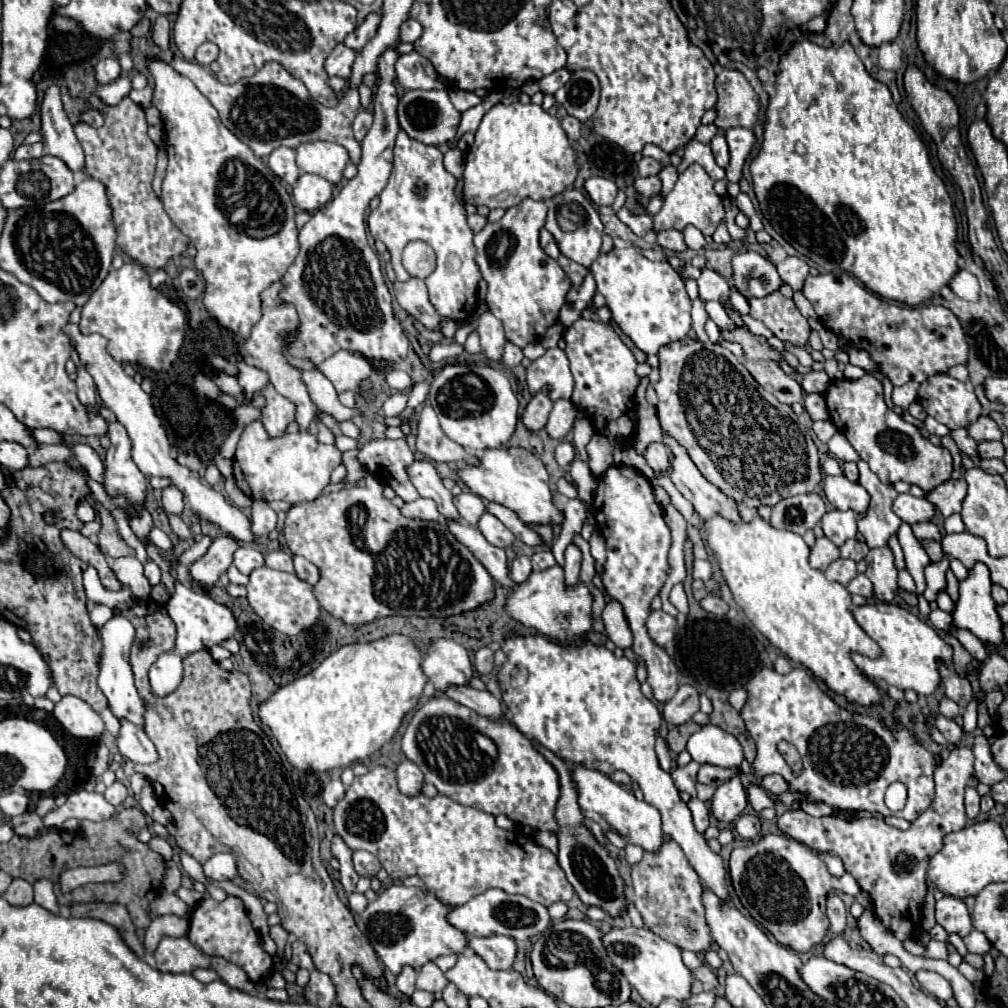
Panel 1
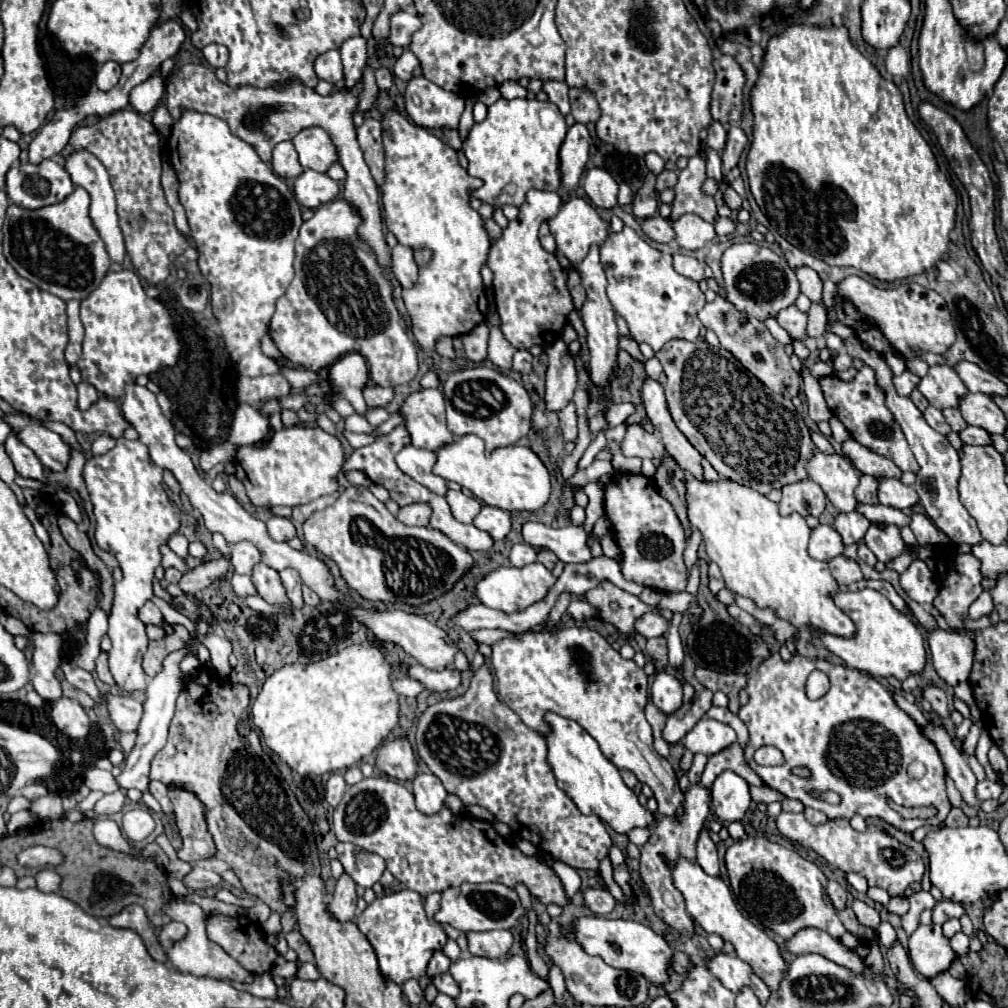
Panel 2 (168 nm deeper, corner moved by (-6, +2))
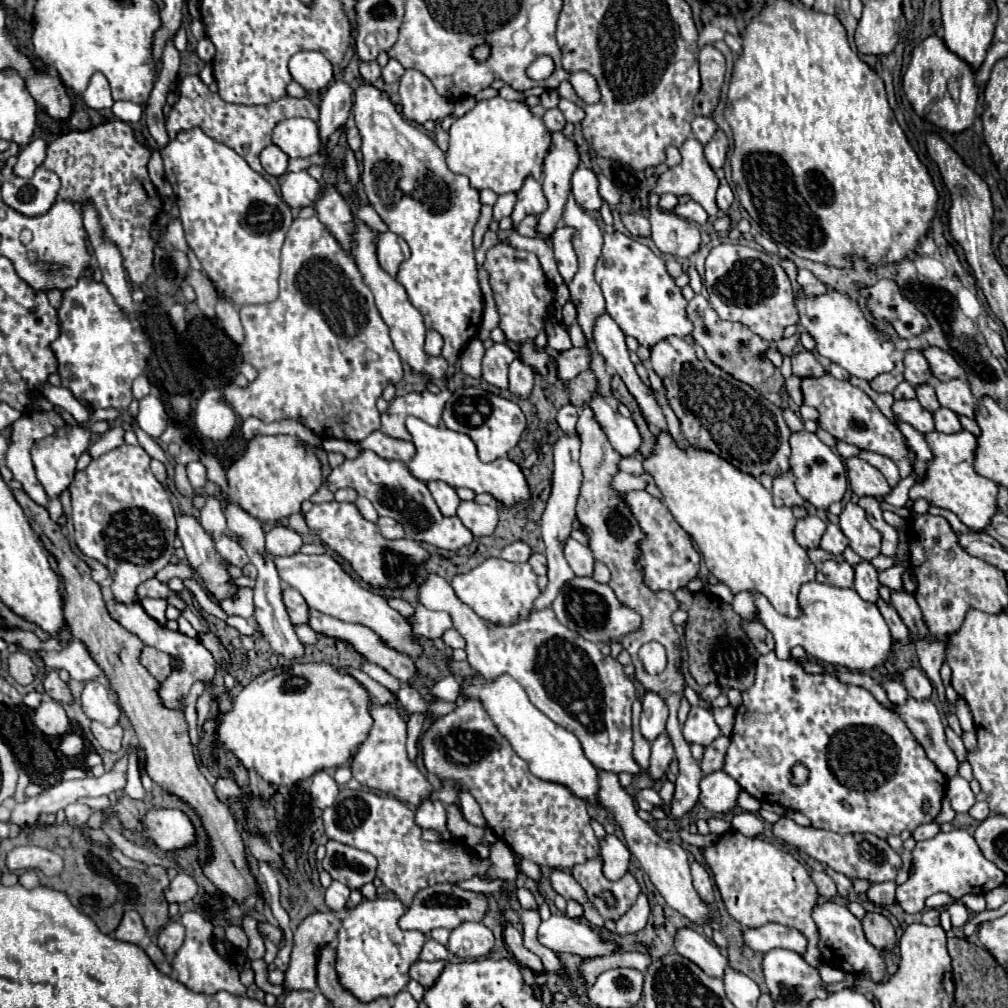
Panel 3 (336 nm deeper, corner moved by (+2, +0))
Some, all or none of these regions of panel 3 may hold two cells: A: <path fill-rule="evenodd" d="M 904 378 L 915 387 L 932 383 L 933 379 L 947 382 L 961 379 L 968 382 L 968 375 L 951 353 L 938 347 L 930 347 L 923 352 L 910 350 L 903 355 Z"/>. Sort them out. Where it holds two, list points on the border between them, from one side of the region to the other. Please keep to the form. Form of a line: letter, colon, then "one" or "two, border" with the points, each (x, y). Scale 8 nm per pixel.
A: two, border (923, 352), (923, 356), (929, 365), (932, 379)

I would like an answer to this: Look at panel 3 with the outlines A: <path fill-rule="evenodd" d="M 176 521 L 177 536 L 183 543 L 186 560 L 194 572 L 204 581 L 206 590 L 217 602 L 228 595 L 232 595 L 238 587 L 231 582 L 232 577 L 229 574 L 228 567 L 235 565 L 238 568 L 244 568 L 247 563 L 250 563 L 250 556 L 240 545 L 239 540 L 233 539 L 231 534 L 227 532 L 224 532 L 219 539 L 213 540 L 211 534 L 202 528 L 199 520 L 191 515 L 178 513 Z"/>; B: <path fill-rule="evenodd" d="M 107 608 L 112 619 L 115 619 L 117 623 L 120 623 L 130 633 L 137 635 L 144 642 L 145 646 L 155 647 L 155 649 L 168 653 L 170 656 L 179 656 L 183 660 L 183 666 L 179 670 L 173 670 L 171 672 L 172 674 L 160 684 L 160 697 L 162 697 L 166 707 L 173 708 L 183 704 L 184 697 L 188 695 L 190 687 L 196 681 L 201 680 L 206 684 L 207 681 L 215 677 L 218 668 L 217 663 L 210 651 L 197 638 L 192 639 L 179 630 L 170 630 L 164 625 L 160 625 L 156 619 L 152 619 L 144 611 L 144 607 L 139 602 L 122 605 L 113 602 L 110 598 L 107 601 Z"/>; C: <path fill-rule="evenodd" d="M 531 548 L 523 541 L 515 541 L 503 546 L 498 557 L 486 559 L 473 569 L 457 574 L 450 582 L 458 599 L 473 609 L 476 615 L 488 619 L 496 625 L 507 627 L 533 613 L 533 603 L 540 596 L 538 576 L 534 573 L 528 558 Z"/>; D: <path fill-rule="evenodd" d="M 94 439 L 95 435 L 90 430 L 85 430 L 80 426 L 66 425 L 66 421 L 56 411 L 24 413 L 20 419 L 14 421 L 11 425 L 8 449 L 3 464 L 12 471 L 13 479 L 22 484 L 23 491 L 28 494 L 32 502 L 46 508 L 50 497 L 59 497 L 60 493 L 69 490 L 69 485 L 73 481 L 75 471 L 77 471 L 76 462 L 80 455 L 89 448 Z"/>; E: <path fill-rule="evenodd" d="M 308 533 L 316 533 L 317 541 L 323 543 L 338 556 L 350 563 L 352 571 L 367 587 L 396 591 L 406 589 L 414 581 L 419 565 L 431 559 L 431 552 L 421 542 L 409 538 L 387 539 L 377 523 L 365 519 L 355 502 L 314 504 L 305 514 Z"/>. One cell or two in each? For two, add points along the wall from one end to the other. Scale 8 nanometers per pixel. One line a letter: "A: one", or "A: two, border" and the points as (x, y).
A: two, border (215, 540), (215, 550), (229, 565)
B: one
C: two, border (498, 557), (510, 561), (526, 562)
D: two, border (66, 425), (40, 438), (30, 448), (35, 475), (49, 497)
E: one

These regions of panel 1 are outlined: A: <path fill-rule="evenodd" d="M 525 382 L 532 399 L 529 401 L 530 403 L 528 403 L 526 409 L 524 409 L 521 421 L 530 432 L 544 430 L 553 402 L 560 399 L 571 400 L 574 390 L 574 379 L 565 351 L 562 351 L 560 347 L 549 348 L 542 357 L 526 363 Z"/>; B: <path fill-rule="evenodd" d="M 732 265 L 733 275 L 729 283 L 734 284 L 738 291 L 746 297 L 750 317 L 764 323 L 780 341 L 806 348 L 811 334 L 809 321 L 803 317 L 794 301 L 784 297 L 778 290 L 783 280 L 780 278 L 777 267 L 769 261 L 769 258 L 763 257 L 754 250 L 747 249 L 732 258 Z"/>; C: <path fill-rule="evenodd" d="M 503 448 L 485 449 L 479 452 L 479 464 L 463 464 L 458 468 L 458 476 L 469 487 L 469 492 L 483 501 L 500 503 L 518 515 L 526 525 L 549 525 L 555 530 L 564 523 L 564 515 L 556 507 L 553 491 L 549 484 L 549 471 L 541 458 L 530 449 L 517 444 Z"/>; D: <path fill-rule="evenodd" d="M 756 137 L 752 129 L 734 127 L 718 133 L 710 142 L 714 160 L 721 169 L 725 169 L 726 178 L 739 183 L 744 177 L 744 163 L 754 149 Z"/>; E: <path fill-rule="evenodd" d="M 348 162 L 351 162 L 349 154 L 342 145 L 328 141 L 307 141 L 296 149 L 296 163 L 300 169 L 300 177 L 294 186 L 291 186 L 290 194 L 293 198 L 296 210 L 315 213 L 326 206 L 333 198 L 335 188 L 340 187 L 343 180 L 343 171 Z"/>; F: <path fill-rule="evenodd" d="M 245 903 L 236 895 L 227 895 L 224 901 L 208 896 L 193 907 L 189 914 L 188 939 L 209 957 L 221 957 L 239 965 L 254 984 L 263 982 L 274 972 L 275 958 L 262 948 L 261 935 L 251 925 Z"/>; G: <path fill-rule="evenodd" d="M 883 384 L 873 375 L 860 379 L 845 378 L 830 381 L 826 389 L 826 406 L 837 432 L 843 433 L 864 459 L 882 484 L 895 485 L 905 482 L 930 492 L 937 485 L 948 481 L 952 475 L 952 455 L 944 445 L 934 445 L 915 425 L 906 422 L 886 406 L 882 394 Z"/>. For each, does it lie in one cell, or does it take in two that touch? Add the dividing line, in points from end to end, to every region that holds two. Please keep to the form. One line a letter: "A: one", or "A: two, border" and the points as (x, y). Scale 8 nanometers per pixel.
A: two, border (532, 396), (545, 387), (548, 390), (548, 398), (552, 402)
B: two, border (777, 290), (773, 290), (764, 296), (750, 297), (747, 300)
C: one
D: two, border (724, 133), (729, 150), (729, 162), (725, 169)
E: two, border (302, 173), (309, 172), (322, 176), (334, 188)
F: one
G: one

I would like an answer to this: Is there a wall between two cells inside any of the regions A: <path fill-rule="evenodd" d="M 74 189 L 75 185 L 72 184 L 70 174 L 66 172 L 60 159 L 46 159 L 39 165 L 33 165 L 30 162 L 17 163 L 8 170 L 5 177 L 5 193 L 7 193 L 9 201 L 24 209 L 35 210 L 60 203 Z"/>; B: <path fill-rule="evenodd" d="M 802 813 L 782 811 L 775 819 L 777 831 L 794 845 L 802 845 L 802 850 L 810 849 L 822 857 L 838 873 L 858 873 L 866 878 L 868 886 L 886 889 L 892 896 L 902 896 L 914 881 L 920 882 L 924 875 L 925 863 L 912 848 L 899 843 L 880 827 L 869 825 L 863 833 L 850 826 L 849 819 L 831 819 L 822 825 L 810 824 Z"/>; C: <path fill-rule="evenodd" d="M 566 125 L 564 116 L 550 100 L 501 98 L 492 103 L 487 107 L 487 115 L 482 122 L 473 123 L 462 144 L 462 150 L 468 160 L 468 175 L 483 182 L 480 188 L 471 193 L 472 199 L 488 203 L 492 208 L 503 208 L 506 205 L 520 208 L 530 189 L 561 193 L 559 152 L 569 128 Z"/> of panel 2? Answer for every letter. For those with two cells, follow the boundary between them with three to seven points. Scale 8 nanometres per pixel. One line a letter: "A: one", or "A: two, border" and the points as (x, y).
A: one
B: one
C: one

